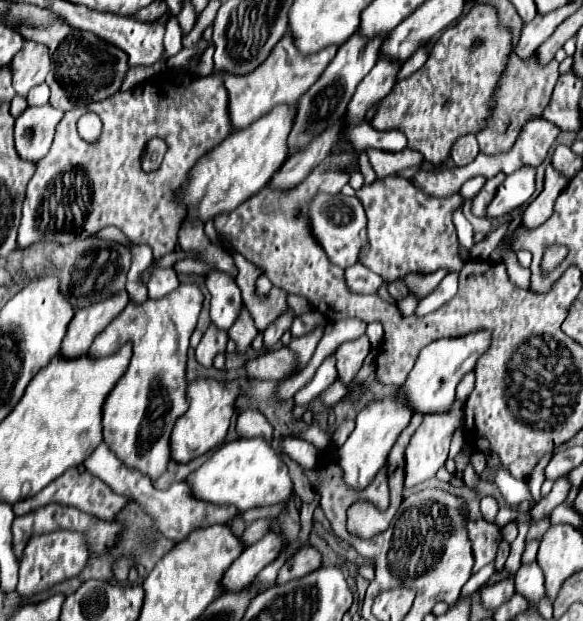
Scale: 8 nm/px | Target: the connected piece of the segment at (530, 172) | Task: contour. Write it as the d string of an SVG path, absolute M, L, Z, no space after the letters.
M519 169L519 173L513 173L513 177L505 177L501 187L497 189L493 203L487 209L487 215L503 217L511 213L513 209L527 203L533 191L535 191L535 169Z

